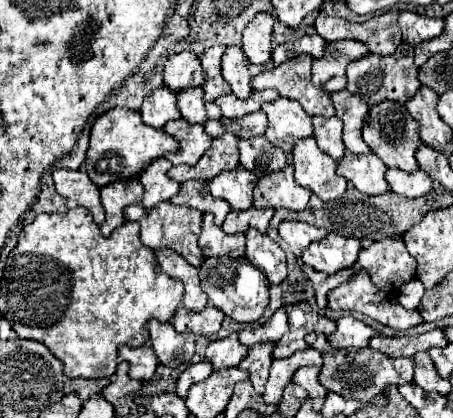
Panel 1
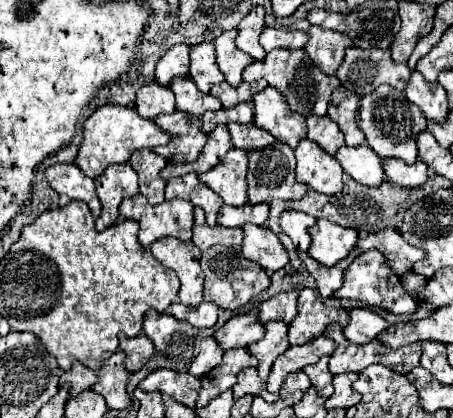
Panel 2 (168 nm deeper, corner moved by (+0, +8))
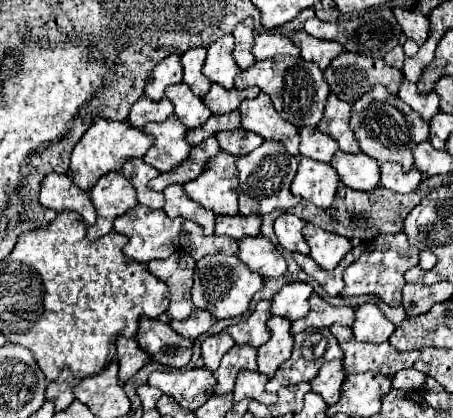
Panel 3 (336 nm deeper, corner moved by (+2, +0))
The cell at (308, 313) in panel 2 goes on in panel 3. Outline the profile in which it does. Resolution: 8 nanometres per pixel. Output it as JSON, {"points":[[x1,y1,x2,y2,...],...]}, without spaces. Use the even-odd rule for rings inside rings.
{"points":[[318,294,310,296,310,312,296,320,292,324,292,336,306,330,306,328,322,328,322,326,332,326,332,324,342,324,342,326,352,326,354,322,354,308,350,306,330,306,326,304]]}

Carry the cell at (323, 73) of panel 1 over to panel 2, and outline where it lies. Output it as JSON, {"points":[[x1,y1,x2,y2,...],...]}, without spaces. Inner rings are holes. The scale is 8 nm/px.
{"points":[[310,26,308,36,310,36,310,40,304,48,308,52,308,56,320,66,320,70,324,74,328,74,328,76,336,74,336,68,344,60,344,50,352,46,352,40,340,32,324,30,318,26]]}

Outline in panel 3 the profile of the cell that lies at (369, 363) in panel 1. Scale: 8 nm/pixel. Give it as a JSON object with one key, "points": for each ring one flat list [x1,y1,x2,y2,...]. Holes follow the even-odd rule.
{"points":[[334,324,330,326,330,332,336,336,340,348,344,350,344,372,380,372,384,376,394,376,398,370,410,368,416,358,420,356,420,350,410,352,398,352,390,348,388,342,382,344,358,344,352,336,352,330,348,326]]}

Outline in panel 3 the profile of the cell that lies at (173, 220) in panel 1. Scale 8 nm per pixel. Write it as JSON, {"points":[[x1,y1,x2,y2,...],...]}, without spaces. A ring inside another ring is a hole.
{"points":[[136,204,134,208,130,208,128,212,120,214,114,220,114,230,130,238,128,244,124,246,124,254,134,258,140,264,146,264,148,260,154,260,154,258,166,258,180,248,182,222,184,222,182,218,174,218,174,220,168,218,162,210,150,210,142,204]]}

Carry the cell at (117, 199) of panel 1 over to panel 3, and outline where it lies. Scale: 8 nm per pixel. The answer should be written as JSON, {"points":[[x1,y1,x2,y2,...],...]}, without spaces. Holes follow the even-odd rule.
{"points":[[120,172,104,174,90,190,90,198,98,214,96,224,90,226,86,234,90,240,98,240,104,234,112,232,114,218,138,204,134,186]]}

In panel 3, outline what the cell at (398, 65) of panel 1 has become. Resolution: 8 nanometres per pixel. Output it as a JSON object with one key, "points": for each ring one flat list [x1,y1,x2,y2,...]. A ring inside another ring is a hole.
{"points":[[342,52,338,58,332,60,330,68,324,70,324,78,330,86,330,92,334,92,340,100,354,104,362,94,370,92,376,84,382,84,390,94,398,94,398,88,402,84,402,72,396,68,390,68,388,64,384,64,382,58,366,58,360,54,352,54,352,52]]}

